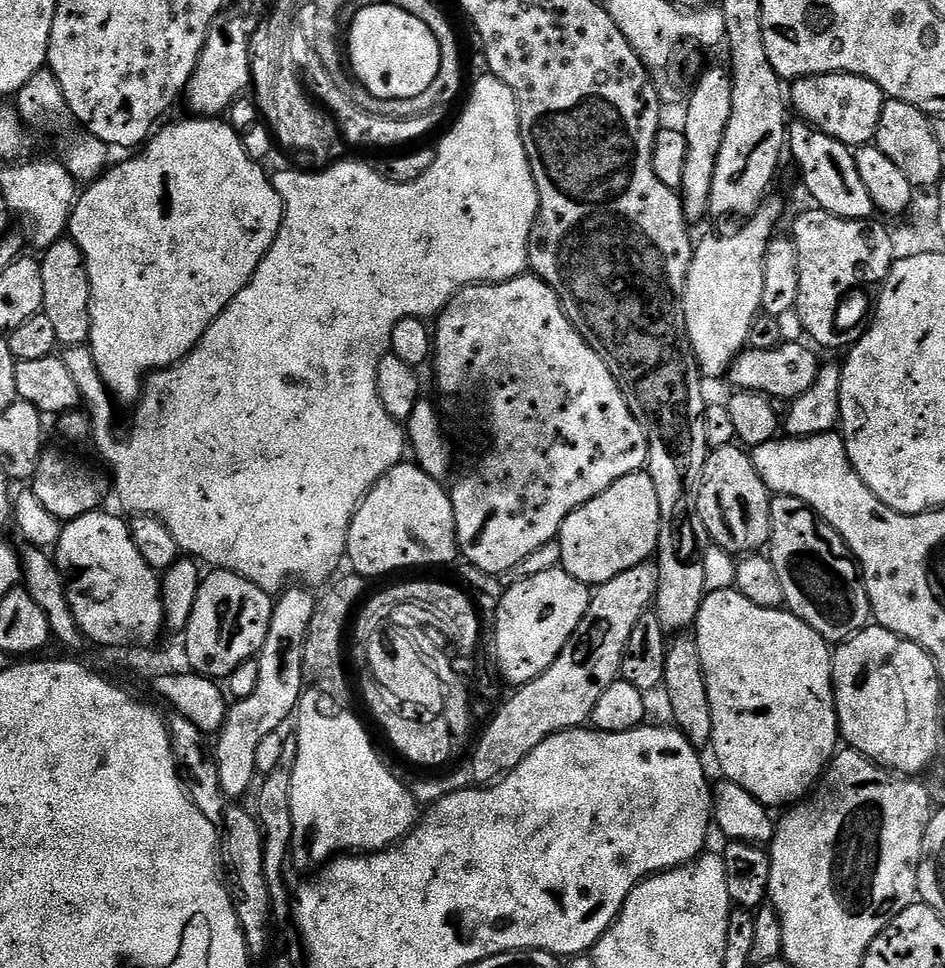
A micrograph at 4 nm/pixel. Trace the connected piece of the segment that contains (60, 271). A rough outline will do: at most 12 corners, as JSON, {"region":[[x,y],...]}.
{"region":[[71,238],[39,257],[57,345],[90,338],[90,278]]}

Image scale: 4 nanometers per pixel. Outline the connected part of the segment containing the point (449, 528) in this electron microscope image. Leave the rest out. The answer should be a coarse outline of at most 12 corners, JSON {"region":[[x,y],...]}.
{"region":[[415,462],[368,491],[357,576],[458,560],[449,489]]}

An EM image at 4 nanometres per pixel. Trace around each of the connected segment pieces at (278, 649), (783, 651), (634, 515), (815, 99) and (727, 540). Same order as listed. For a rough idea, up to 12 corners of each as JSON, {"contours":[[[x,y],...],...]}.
{"contours":[[[281,591],[258,686],[214,740],[218,782],[244,798],[258,745],[297,711],[317,597]],[[708,592],[694,639],[723,779],[776,810],[841,739],[833,649]],[[618,478],[560,527],[560,563],[599,586],[653,559],[658,490]],[[849,72],[803,76],[790,104],[853,150],[875,141],[885,99]],[[709,451],[696,491],[709,541],[759,553],[769,492],[751,455]]]}

